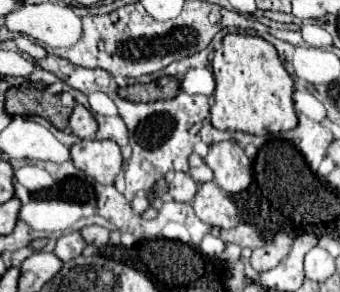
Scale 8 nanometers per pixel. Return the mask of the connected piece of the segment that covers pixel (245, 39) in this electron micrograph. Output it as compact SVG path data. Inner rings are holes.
M228 33L222 47L214 51L212 71L216 79L210 121L220 131L242 131L250 135L266 135L290 131L298 125L294 111L294 81L284 69L272 43L262 37Z

